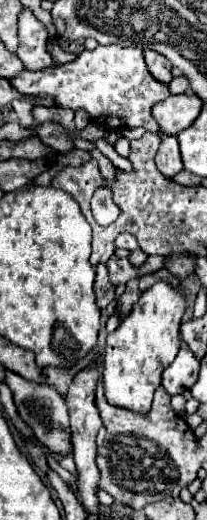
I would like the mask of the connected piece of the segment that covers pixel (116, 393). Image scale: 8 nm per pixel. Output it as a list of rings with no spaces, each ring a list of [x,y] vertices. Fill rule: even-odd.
[[[156,281],[150,289],[142,291],[140,299],[134,303],[130,315],[122,319],[118,329],[108,335],[106,349],[104,349],[104,395],[110,401],[110,405],[124,407],[130,411],[146,413],[152,405],[152,395],[156,387],[160,385],[162,371],[174,361],[180,349],[180,321],[186,311],[186,293],[178,287],[174,287],[168,281]]]

